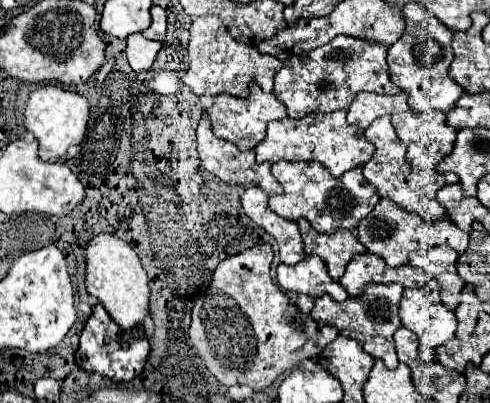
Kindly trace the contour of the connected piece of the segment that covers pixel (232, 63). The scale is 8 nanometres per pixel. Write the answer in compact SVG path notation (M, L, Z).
M197 17L189 33L189 71L183 75L183 83L191 87L195 95L229 93L235 97L247 97L249 81L255 81L263 91L273 91L273 77L283 63L273 59L273 55L261 55L261 51L255 51L255 47L233 39L219 17Z

